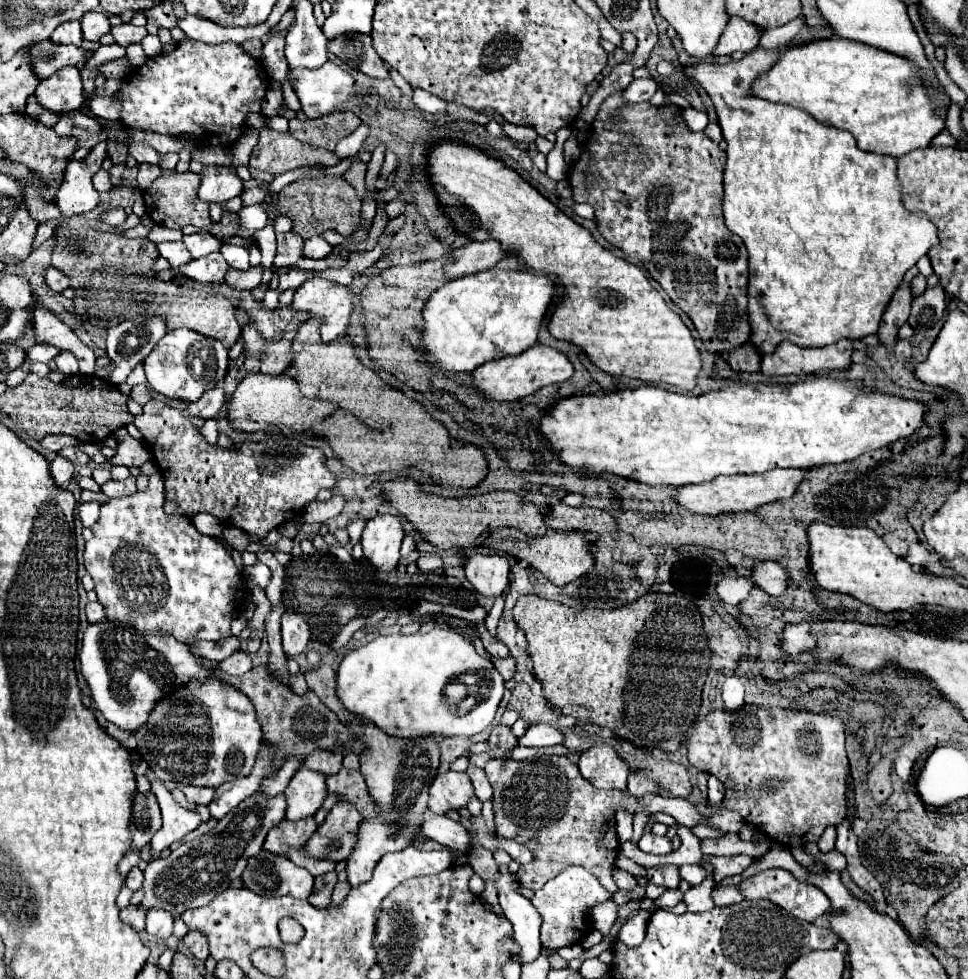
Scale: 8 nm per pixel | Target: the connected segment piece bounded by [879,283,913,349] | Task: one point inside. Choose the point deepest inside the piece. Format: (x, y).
(897, 311)

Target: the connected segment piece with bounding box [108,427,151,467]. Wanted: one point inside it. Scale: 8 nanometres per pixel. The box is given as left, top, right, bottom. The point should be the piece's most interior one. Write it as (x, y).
(130, 451)

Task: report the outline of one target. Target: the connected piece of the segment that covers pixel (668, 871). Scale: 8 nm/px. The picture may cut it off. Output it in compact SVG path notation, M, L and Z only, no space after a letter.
M663 865L663 867L649 867L647 869L647 877L657 883L663 885L667 889L675 889L679 885L679 875L677 875L679 867L677 865Z

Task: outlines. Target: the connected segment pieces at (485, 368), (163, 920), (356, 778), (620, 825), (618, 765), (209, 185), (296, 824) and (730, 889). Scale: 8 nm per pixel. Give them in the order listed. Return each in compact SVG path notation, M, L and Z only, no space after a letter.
M537 343L519 355L493 359L493 361L477 367L473 371L473 377L475 377L477 389L485 397L499 401L499 399L523 399L523 397L535 393L537 389L541 389L545 385L553 385L553 383L561 383L561 381L571 379L573 371L575 371L575 367L563 351L557 351L549 345Z
M151 909L147 913L147 933L153 935L159 941L165 941L169 935L173 935L173 915L165 909Z
M343 767L337 775L327 777L327 789L331 793L339 793L341 799L353 801L363 817L373 815L373 803L369 803L369 791L359 771L351 771Z
M618 811L616 818L616 833L619 842L624 843L631 839L633 833L633 815L626 811Z
M595 743L589 751L579 755L577 761L581 775L597 789L619 789L627 791L629 765L619 753L607 743Z
M205 167L201 171L199 197L203 201L229 201L243 191L243 179L231 167Z
M313 815L301 819L301 821L289 821L283 819L277 827L273 827L267 833L265 839L265 849L271 853L281 853L285 855L287 847L301 847L309 841L309 837L317 831L317 823L313 819Z
M725 885L715 888L711 895L716 906L727 906L743 901L743 893L737 891L739 885Z

